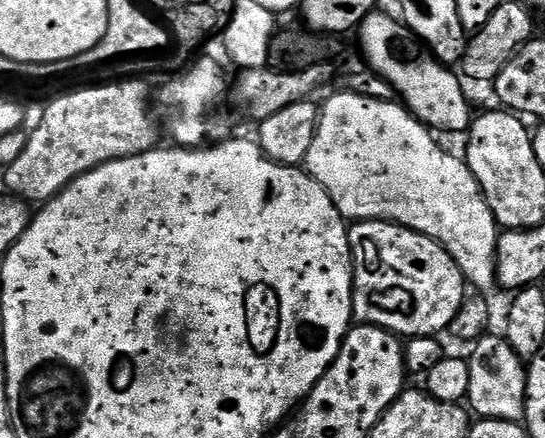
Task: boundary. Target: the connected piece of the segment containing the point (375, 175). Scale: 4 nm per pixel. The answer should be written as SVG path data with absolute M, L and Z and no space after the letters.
M339 91L328 102L323 102L320 111L320 122L316 128L314 135L314 143L310 143L310 151L308 152L308 160L306 162L306 172L316 180L316 182L324 188L330 195L330 199L334 203L334 207L338 207L340 214L349 222L357 221L394 221L397 225L405 225L408 229L418 231L427 237L433 237L439 245L446 250L453 259L458 263L458 267L464 272L465 282L469 286L472 285L473 290L486 291L482 289L497 288L498 285L498 246L500 243L501 230L496 223L496 216L490 211L488 200L484 197L483 191L480 189L478 179L474 179L474 175L470 171L467 160L463 156L455 157L452 153L447 153L438 142L435 141L433 130L428 128L408 111L403 104L396 101L379 101L378 99L370 99L363 97L357 93L347 91Z

